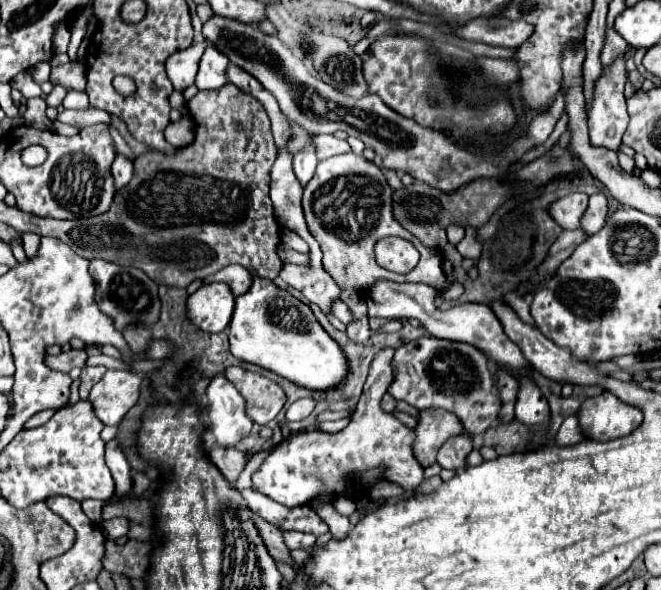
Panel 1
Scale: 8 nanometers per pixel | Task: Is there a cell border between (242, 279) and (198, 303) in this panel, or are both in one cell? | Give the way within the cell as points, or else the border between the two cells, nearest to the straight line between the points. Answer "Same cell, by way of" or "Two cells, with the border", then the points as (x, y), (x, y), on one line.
Two cells, with the border (209, 282), (225, 282), (225, 284), (228, 284), (231, 287), (231, 290), (233, 291), (233, 294), (236, 294), (236, 297)

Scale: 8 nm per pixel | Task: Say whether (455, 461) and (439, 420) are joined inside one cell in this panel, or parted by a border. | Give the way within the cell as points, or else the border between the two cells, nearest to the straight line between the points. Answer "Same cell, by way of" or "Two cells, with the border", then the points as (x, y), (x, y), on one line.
Two cells, with the border (436, 461), (439, 448), (450, 437), (453, 437), (457, 434), (467, 434)

